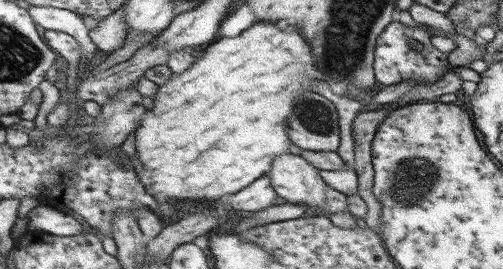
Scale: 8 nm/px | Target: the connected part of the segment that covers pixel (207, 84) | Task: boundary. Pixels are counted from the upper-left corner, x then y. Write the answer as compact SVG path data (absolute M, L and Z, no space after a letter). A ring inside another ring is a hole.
M257 24L253 28L249 28L247 32L243 32L241 36L237 38L219 38L215 44L209 46L202 57L199 57L199 62L195 61L193 67L189 68L187 72L183 74L174 73L171 80L160 86L159 94L157 94L155 100L155 108L151 108L143 120L143 126L137 130L137 152L141 154L141 160L143 164L147 162L147 174L151 172L153 174L153 184L155 184L155 190L165 194L167 198L175 198L175 200L183 200L183 202L213 202L213 200L219 200L219 196L227 196L227 194L237 194L241 192L243 188L247 188L255 181L263 178L263 176L269 174L273 169L274 161L283 154L289 154L292 148L293 142L289 138L289 132L287 132L287 126L289 126L289 116L293 114L295 110L295 100L307 92L307 88L311 86L311 80L317 78L317 80L325 80L327 76L317 68L317 60L311 52L311 46L307 44L305 36L301 32L291 32L289 28L281 28L281 24ZM183 172L191 172L191 174L197 174L197 172L207 172L207 176L191 176L191 174L183 174Z

